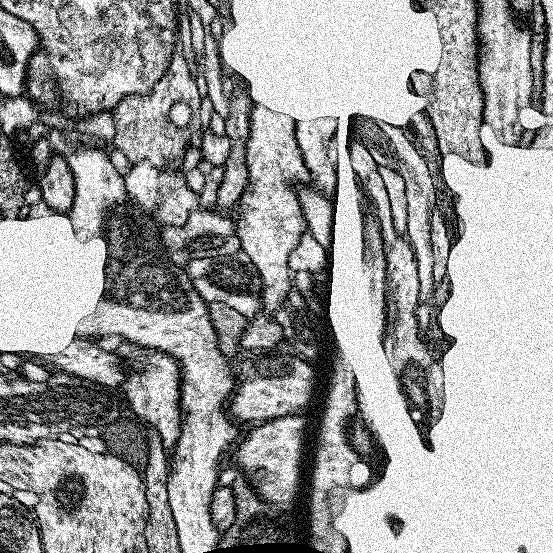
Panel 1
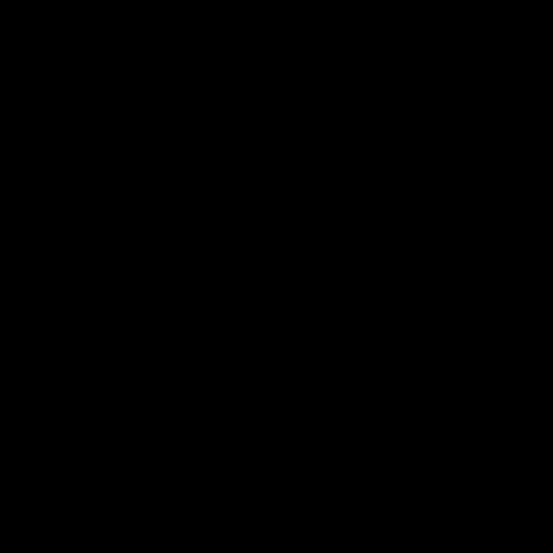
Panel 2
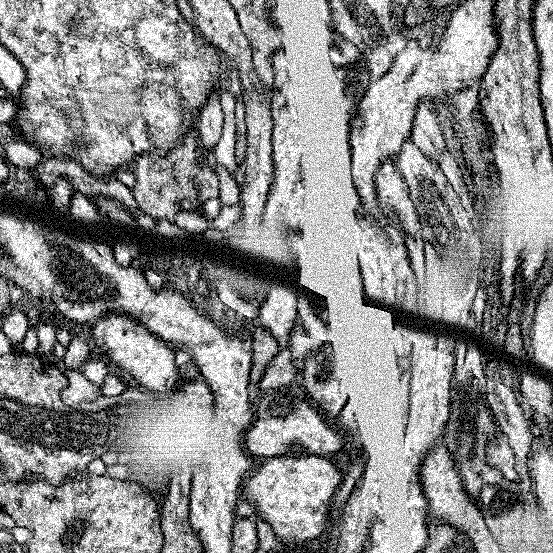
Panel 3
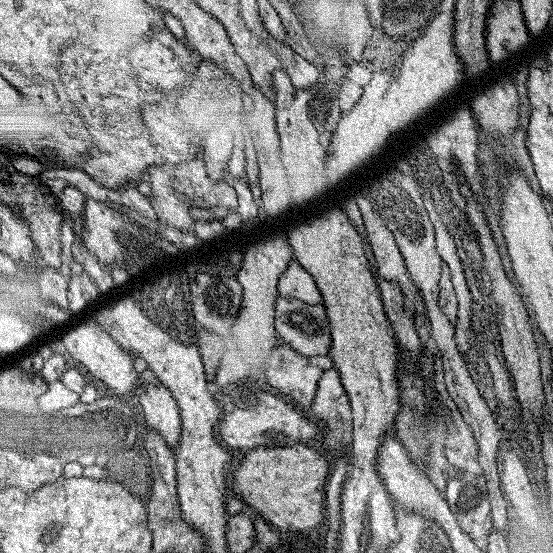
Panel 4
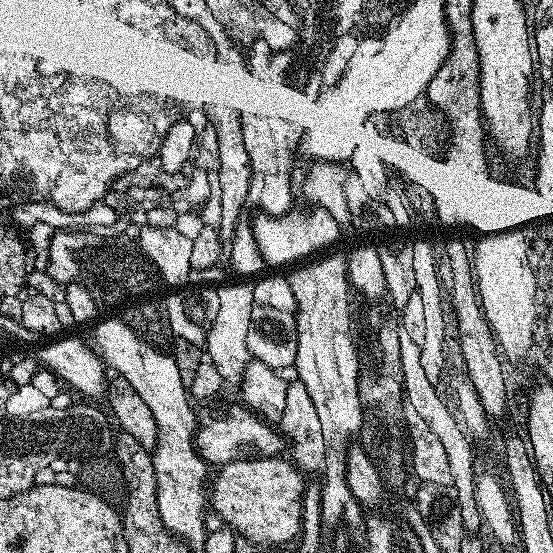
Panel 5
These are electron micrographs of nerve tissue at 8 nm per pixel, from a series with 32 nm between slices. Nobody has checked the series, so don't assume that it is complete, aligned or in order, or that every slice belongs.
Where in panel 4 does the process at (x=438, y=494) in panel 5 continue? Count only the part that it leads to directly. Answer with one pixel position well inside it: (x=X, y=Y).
(x=468, y=499)

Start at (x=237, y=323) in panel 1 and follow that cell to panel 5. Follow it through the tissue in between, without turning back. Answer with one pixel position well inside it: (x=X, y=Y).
(x=188, y=358)

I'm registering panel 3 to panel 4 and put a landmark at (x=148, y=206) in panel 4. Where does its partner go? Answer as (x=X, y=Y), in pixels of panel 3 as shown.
(x=133, y=200)

